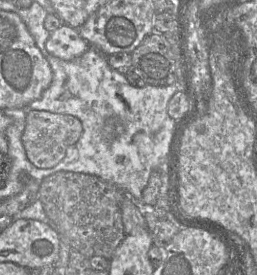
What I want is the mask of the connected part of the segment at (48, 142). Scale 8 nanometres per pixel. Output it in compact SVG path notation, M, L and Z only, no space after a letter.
M27 110L22 142L29 161L37 168L48 169L56 166L65 157L67 149L79 140L82 132L82 123L75 116Z

